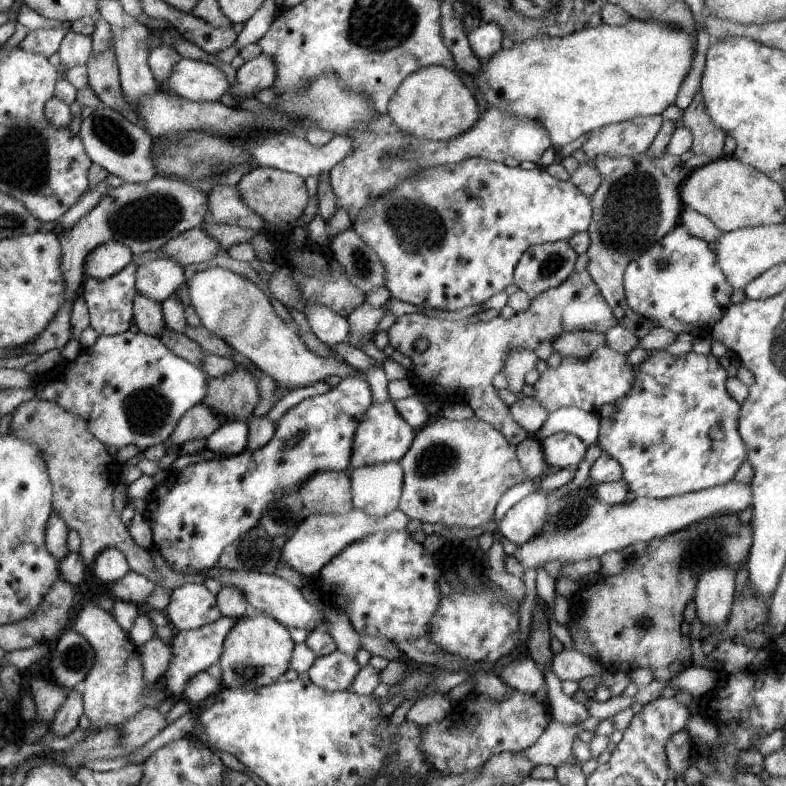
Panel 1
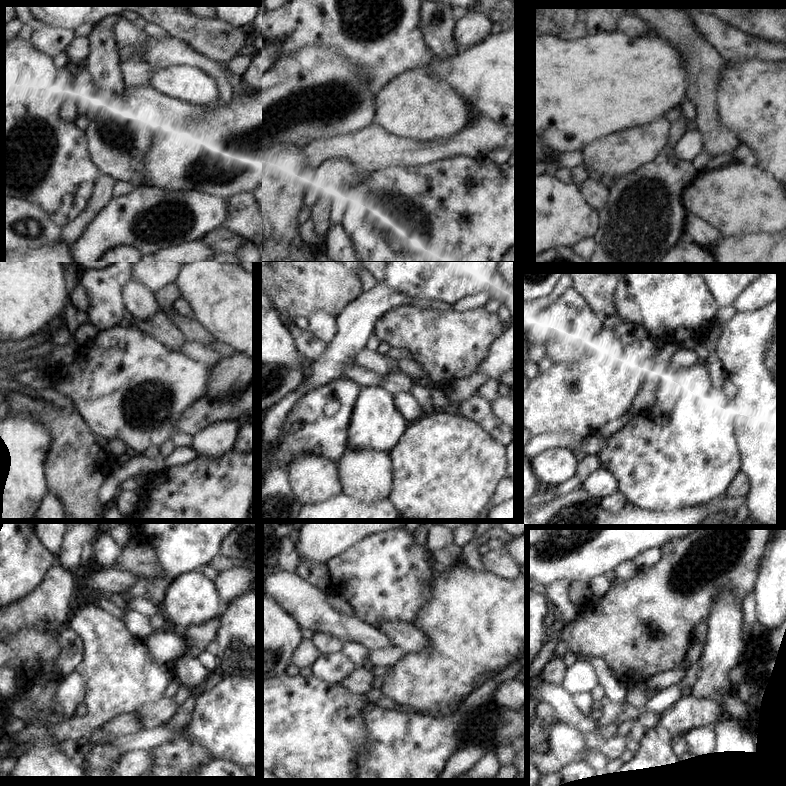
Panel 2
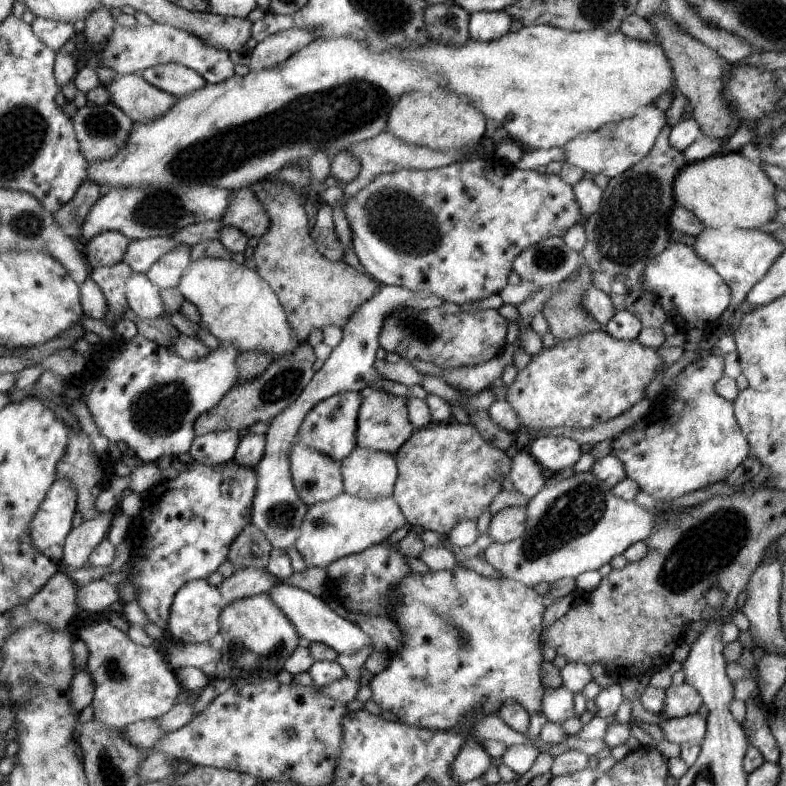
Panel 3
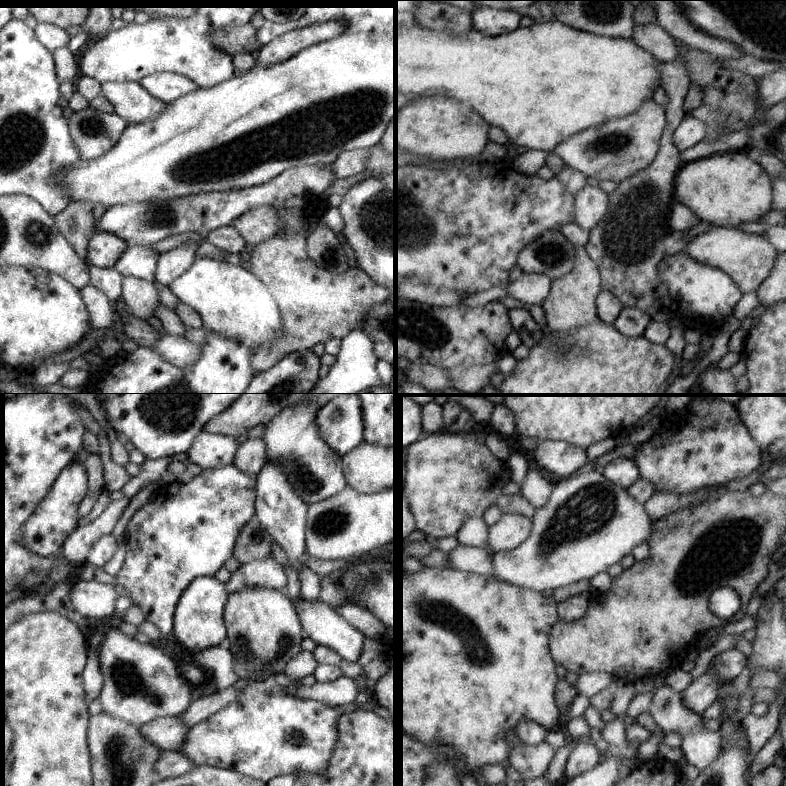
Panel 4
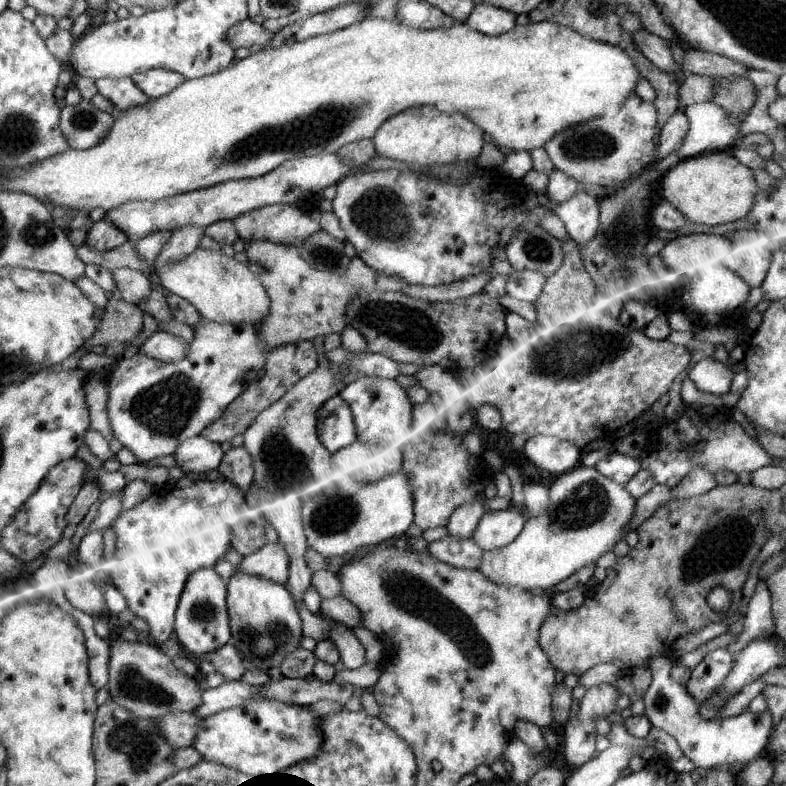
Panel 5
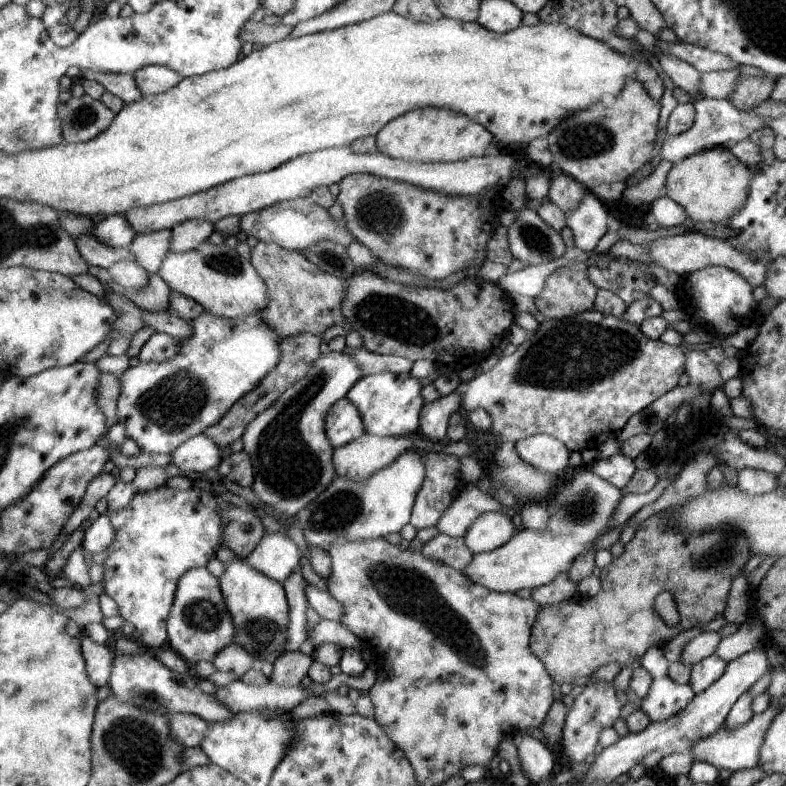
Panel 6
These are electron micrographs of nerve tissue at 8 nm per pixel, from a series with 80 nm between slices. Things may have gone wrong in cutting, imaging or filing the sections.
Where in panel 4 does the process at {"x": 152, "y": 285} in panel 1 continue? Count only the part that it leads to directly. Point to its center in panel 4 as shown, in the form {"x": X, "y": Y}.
{"x": 173, "y": 264}

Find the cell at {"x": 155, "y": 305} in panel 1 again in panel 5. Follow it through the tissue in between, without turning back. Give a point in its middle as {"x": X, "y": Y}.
{"x": 135, "y": 285}

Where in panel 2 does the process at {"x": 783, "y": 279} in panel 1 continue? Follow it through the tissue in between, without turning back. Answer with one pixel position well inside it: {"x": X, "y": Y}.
{"x": 766, "y": 287}

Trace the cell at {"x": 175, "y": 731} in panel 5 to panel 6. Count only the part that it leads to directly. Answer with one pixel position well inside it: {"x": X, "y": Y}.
{"x": 189, "y": 729}

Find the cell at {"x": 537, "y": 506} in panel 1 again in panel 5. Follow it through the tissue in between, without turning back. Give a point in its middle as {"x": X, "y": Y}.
{"x": 497, "y": 529}

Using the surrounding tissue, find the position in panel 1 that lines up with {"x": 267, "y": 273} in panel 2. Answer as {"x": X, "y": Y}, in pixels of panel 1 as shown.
{"x": 275, "y": 278}

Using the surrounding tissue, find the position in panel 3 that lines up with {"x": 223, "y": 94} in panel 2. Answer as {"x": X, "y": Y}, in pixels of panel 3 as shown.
{"x": 222, "y": 89}

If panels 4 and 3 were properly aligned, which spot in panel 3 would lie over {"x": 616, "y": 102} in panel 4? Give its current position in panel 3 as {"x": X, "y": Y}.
{"x": 612, "y": 102}

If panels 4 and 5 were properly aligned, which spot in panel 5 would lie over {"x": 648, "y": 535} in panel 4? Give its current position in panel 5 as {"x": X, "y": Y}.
{"x": 643, "y": 530}

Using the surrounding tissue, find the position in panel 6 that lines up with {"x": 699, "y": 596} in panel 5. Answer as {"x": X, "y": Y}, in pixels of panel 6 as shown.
{"x": 695, "y": 598}

